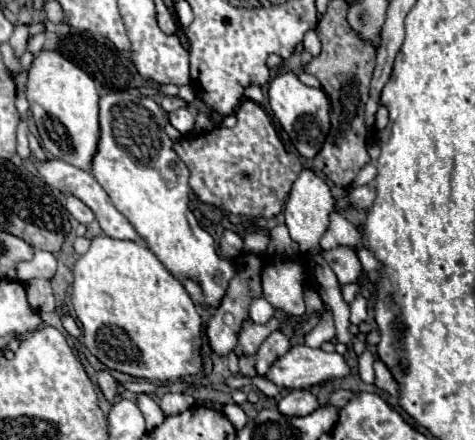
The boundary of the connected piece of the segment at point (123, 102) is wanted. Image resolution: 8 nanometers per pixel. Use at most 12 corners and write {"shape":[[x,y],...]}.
{"shape":[[101,96],[91,174],[165,268],[219,304],[235,266],[189,208],[167,112]]}

